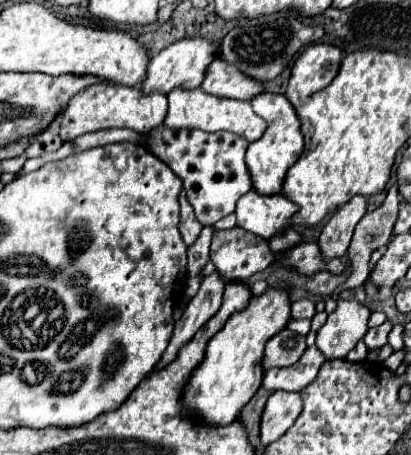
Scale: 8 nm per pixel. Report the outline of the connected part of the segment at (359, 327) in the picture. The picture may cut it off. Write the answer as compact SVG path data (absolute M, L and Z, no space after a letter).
M354 298L338 300L338 308L328 316L326 324L318 330L316 346L328 360L346 358L346 354L364 340L368 332L368 318L372 310Z

